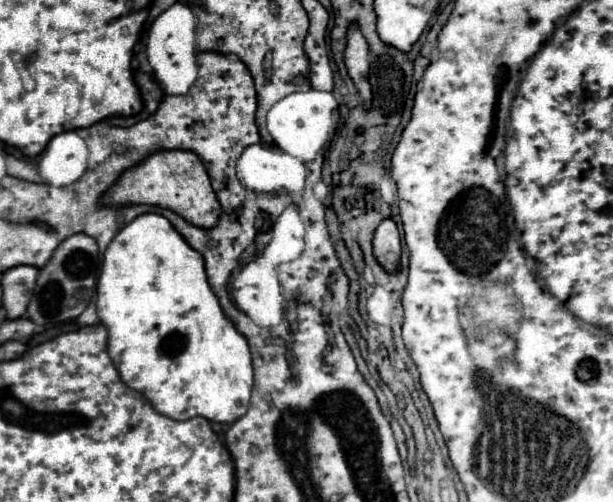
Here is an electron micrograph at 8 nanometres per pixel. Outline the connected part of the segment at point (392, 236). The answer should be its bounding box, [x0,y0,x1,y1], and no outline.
[372,219,402,273]

